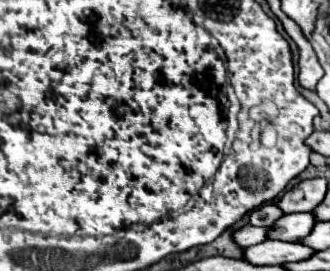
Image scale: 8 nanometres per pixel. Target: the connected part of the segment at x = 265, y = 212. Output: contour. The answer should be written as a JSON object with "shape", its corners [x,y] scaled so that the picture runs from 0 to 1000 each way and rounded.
{"shape":[[[800,753],[794,768],[776,768],[764,790],[758,790],[758,827],[764,834],[782,834],[782,827],[830,827],[830,812],[842,812],[855,797],[855,775],[836,760],[836,753]]]}

